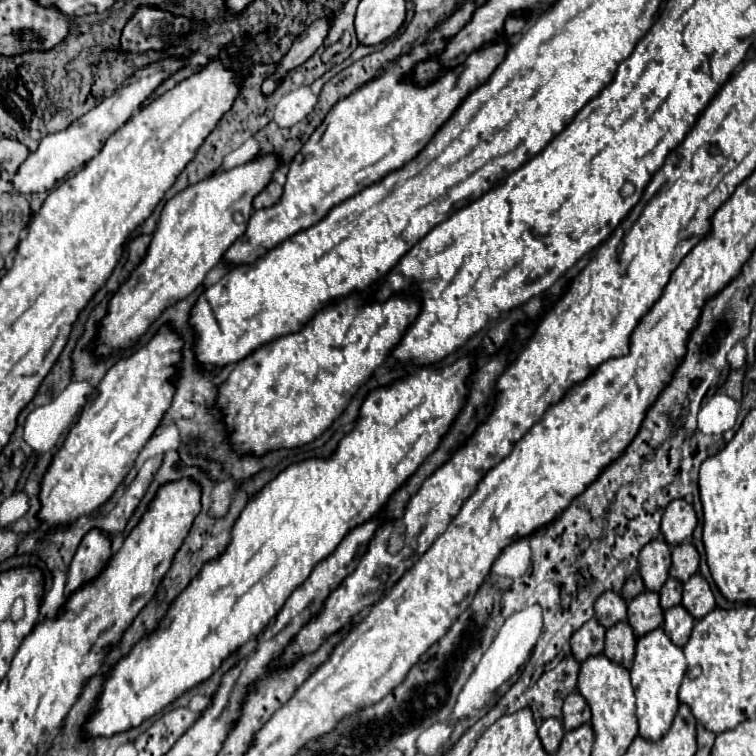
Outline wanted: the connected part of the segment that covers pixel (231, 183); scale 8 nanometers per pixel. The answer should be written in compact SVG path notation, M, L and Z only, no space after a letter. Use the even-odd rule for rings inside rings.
M254 158L234 170L212 174L166 202L148 256L110 300L108 316L100 328L98 354L108 356L130 348L166 306L186 298L204 282L206 274L222 260L226 250L246 232L246 224L234 222L234 212L250 218L254 212L252 200L272 182L276 170L278 158Z

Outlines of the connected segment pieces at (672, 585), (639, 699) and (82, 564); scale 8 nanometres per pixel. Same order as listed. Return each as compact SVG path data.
M668 578L660 590L660 606L666 610L678 606L680 602L682 602L682 582L678 582L676 578Z
M662 628L652 630L650 634L644 634L638 638L636 646L636 658L634 666L630 670L632 676L632 688L636 696L636 716L640 726L640 736L646 740L658 740L670 730L670 722L674 720L674 714L678 712L678 688L682 684L682 678L686 674L686 658L680 646L670 642L668 634Z
M92 528L80 542L76 556L68 568L68 582L66 582L66 596L78 590L88 580L96 578L100 570L112 556L112 542L106 532L100 528Z

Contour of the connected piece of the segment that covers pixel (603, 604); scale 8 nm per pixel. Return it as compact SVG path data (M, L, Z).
M604 592L596 604L594 604L594 612L596 612L596 618L602 626L610 628L622 620L626 620L626 614L628 614L628 604L626 600L616 594L616 592Z

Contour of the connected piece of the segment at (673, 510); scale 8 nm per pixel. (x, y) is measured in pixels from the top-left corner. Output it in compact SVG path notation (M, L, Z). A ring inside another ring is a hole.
M674 500L668 504L662 516L662 534L668 544L680 544L688 540L698 524L696 510L686 500Z

